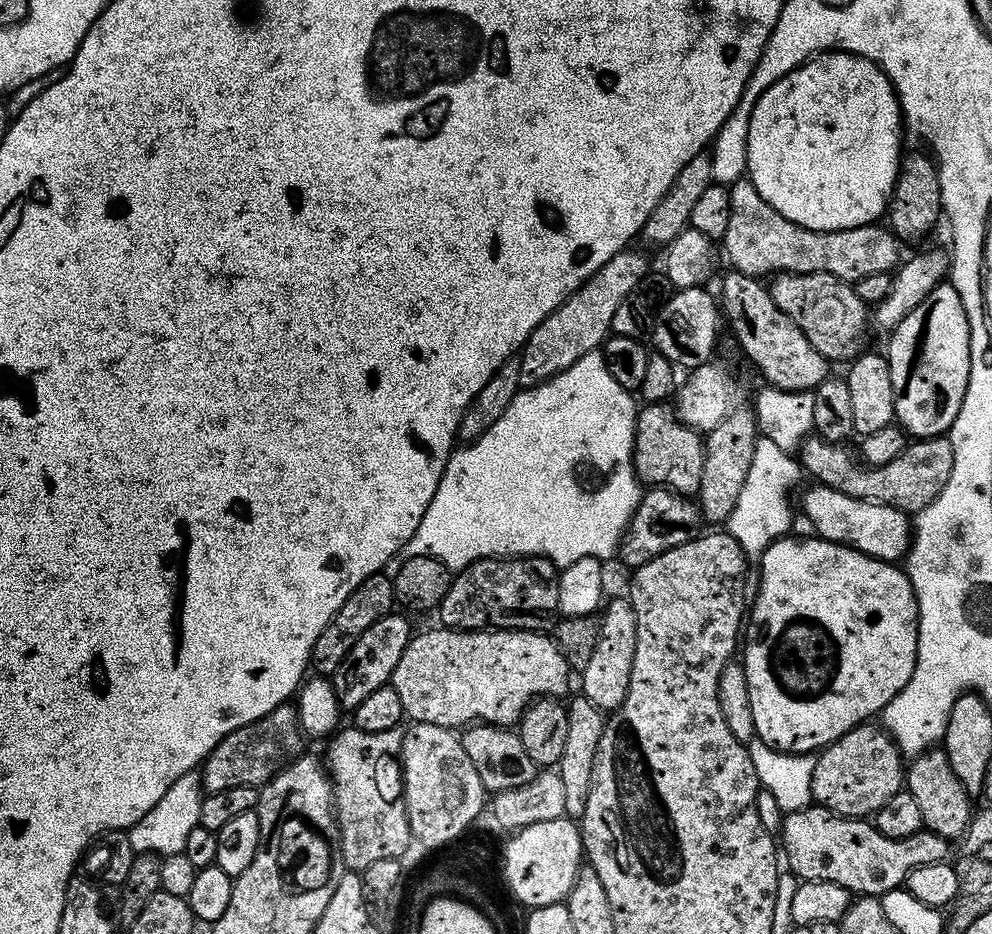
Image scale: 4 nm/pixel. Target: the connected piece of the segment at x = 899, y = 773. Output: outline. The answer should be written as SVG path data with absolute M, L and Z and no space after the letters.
M865 722L856 728L851 728L846 734L842 734L842 738L829 744L817 755L812 776L812 799L819 807L829 808L839 816L872 818L879 808L886 806L886 802L890 802L890 798L894 798L894 794L898 794L905 787L905 761L895 741L884 728L880 726L875 728L874 725L875 723Z

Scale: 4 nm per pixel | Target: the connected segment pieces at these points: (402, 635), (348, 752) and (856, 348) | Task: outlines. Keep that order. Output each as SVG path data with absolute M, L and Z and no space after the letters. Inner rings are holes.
M399 611L396 612L388 612L385 616L384 613L377 615L376 620L370 622L370 627L351 647L350 654L342 662L339 670L333 673L332 683L343 711L351 712L371 691L391 681L394 667L402 656L402 650L414 635L414 627L412 628L411 622L407 620L409 617Z
M355 726L347 727L341 727L328 740L330 742L326 771L334 789L338 856L345 869L360 874L366 866L371 866L373 862L378 862L382 858L398 858L407 848L413 847L414 841L408 815L404 809L404 777L398 759L404 741L404 728L391 728L378 734L370 734L366 730L358 730Z
M782 272L771 277L767 290L778 310L782 310L782 314L786 314L786 318L790 318L802 334L806 334L817 357L848 362L861 351L860 335L870 324L870 308L862 302L862 298L858 298L855 287L849 281L825 272Z

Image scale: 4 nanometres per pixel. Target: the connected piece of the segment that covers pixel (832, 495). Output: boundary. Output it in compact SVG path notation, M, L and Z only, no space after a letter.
M813 483L812 488L804 492L800 508L806 519L812 523L817 537L835 544L845 544L848 548L858 550L867 556L879 560L888 560L888 515L890 509L886 504L875 504L862 498L842 494L838 490L826 487L825 484Z

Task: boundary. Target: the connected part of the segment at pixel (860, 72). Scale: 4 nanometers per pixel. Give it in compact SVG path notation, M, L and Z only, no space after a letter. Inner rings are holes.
M821 52L804 64L798 65L790 74L786 74L774 86L770 86L758 98L754 110L750 114L750 134L748 135L748 171L747 179L751 180L753 186L782 214L782 218L790 218L798 226L806 226L810 230L829 232L830 230L846 230L857 228L863 224L871 224L885 215L888 198L892 194L892 187L896 181L896 175L900 169L900 128L902 129L902 113L900 111L900 100L896 97L894 86L890 78L874 62L870 62L861 56L855 56L849 52Z

